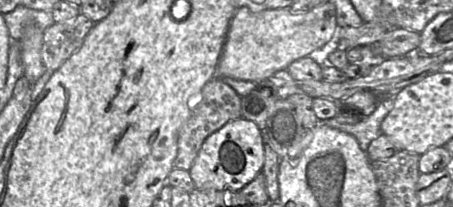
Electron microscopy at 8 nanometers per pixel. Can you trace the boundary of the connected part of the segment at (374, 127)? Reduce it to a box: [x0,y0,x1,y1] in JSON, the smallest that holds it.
[321,97,394,151]

